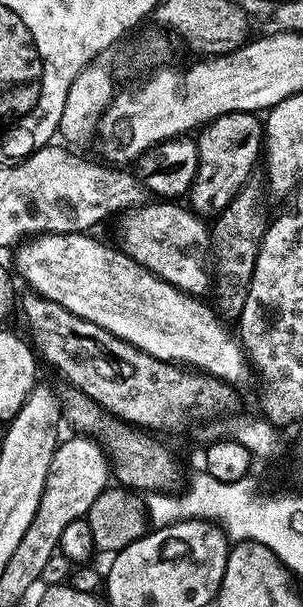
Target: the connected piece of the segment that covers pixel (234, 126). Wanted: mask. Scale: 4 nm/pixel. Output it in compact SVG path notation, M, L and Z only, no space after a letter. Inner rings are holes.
M234 112L233 114L224 114L220 118L215 118L213 122L207 123L199 131L199 134L200 138L195 139L196 151L198 152L198 168L192 181L192 188L186 195L186 202L192 213L199 214L205 220L212 220L227 208L236 194L248 185L253 177L251 176L252 169L255 168L256 161L259 158L261 161L262 158L264 128L261 119L255 113Z

